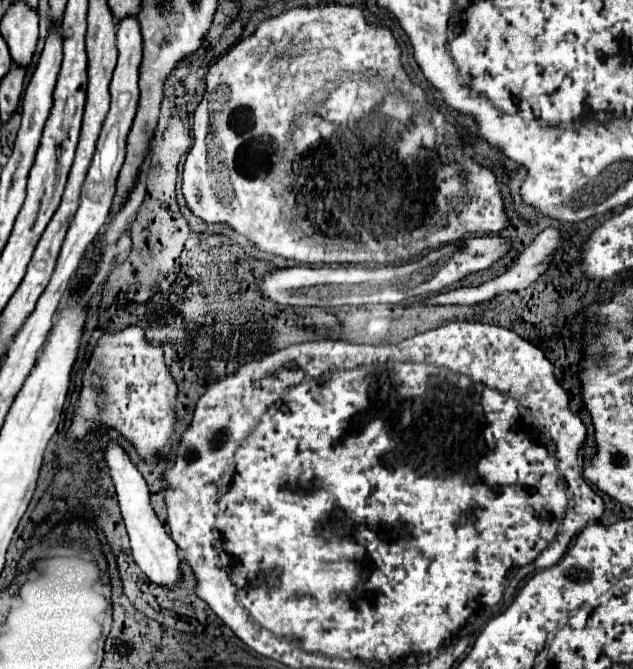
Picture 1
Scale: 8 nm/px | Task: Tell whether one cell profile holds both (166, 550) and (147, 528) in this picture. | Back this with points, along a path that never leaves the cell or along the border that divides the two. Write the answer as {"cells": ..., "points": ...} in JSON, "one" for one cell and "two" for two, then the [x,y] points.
{"cells":"one","points":[[152,544]]}

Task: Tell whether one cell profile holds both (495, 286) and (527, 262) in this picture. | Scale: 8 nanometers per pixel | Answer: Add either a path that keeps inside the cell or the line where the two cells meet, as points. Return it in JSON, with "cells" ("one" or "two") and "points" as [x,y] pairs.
{"cells":"one","points":[[512,274]]}

